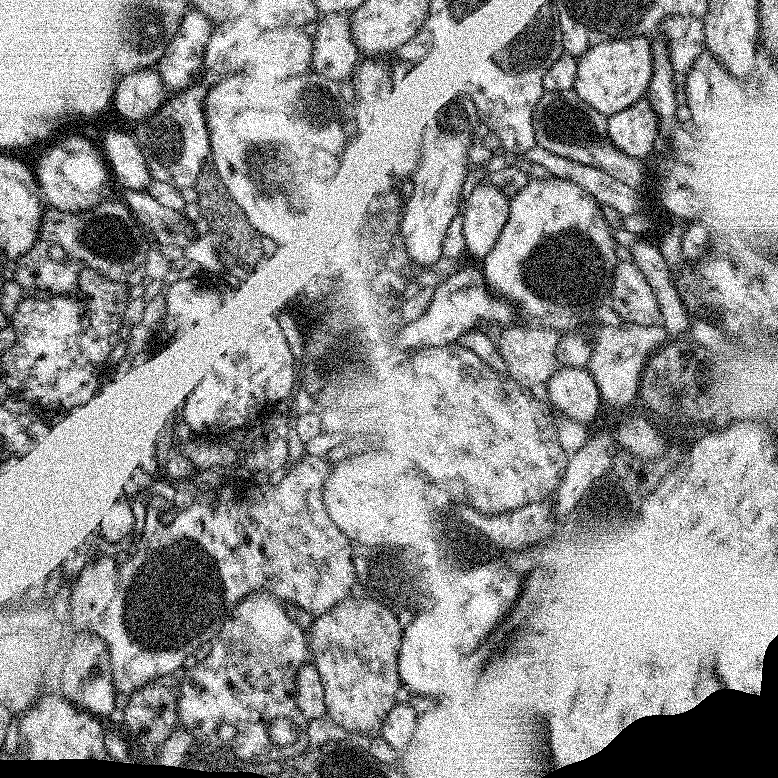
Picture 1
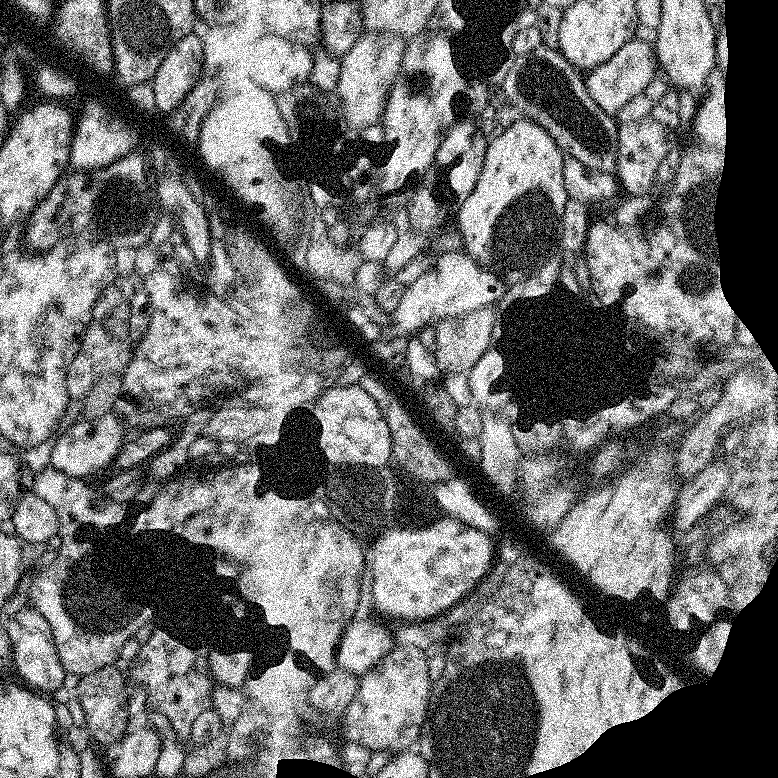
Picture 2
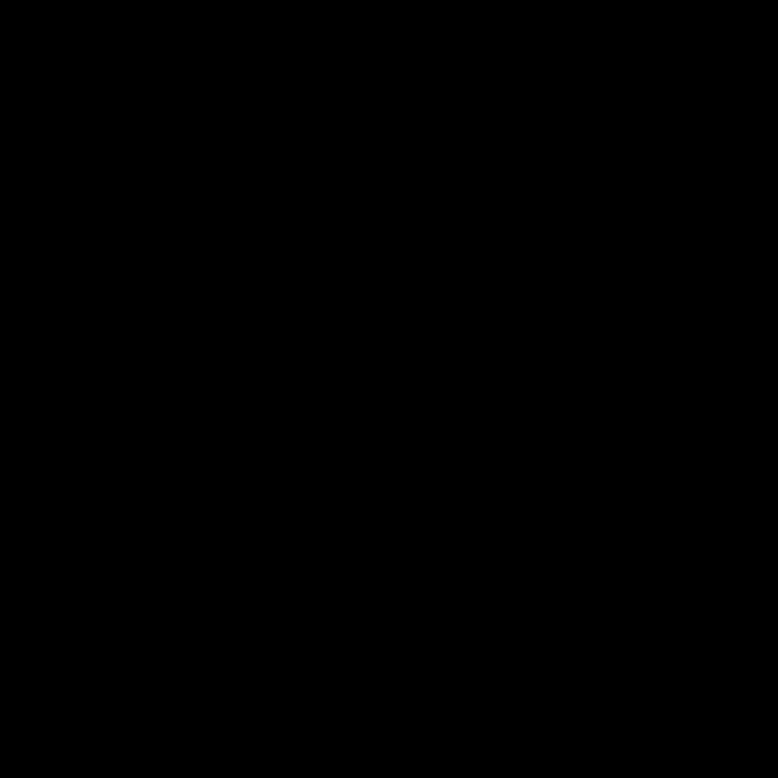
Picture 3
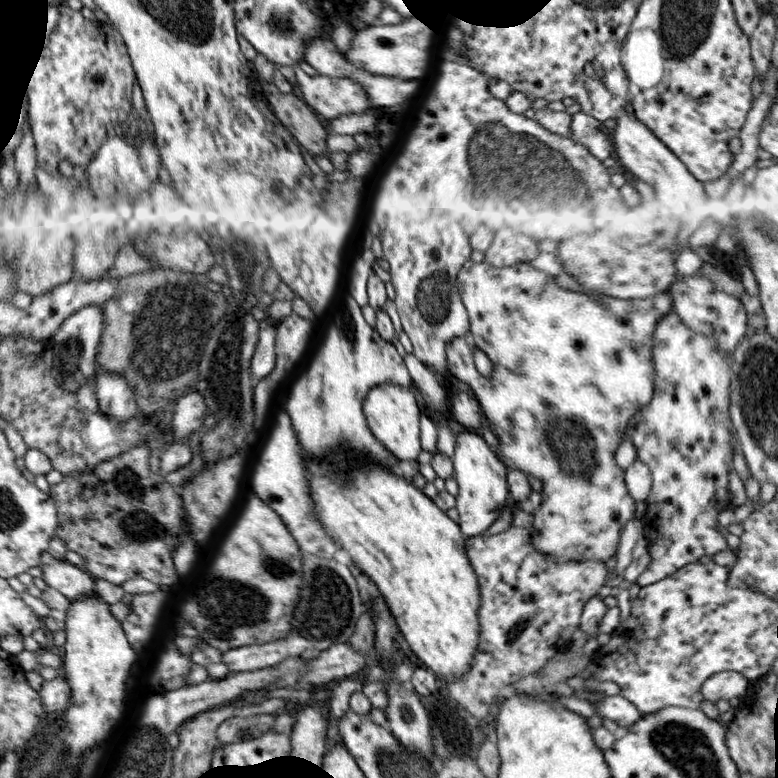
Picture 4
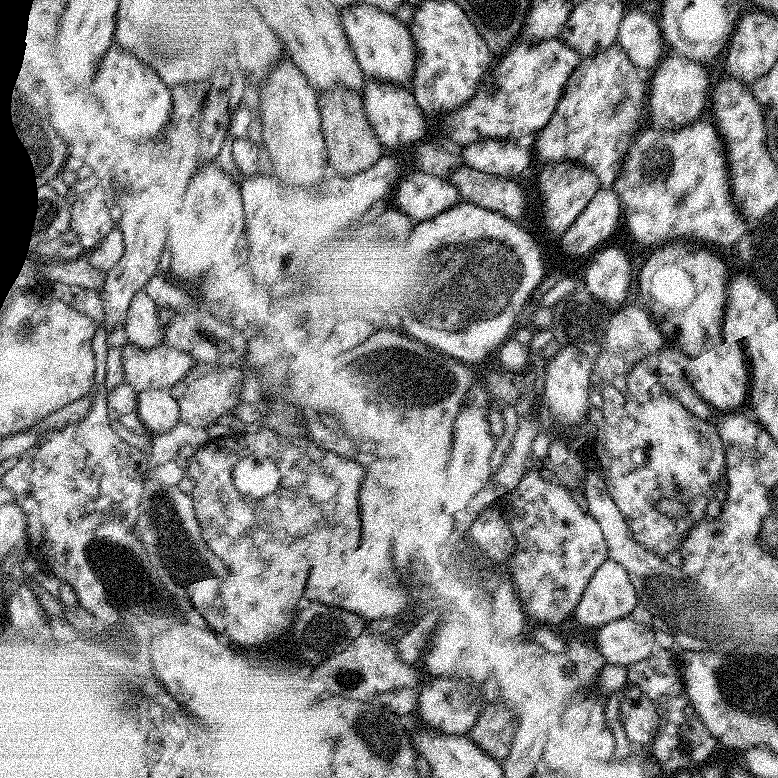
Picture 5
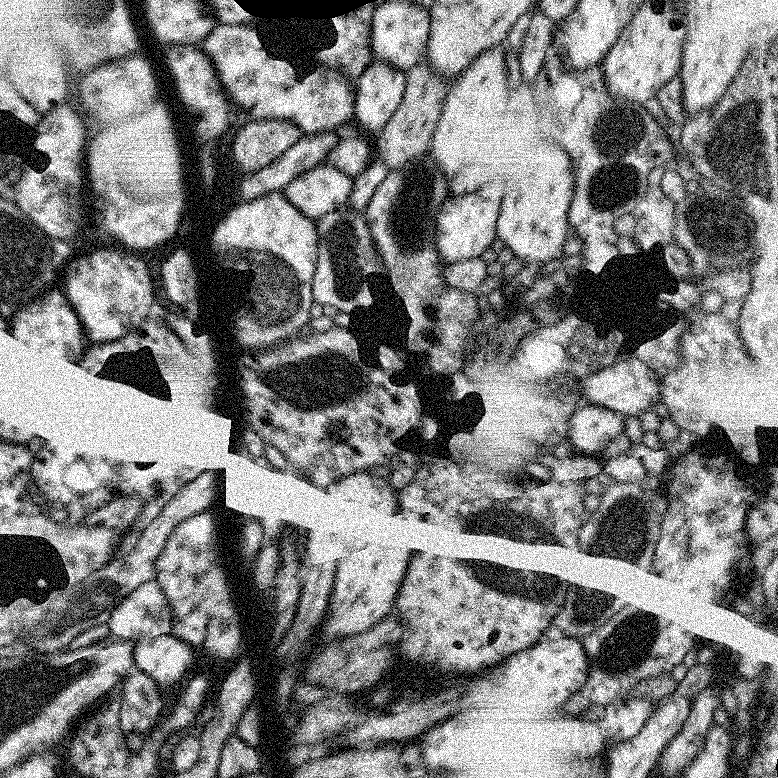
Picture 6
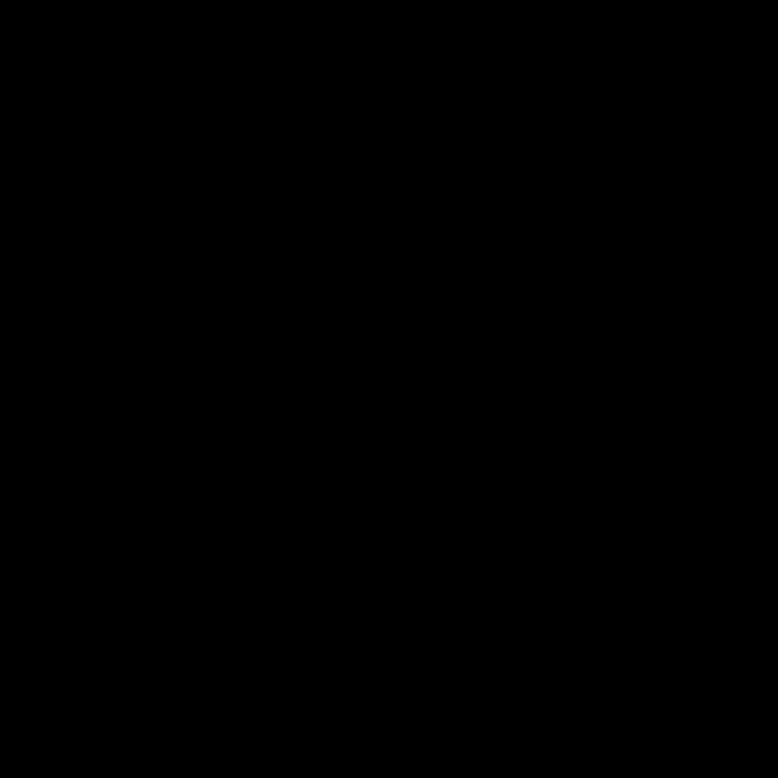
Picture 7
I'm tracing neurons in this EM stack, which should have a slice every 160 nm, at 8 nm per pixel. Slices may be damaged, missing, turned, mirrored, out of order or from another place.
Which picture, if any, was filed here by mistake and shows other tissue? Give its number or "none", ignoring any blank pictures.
4

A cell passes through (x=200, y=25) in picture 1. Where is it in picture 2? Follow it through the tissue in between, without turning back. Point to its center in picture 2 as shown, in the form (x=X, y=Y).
(x=182, y=69)

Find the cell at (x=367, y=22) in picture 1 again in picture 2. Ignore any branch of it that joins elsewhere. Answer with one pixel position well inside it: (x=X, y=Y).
(x=401, y=3)

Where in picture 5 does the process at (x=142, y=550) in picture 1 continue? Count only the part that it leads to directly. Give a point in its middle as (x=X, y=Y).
(x=565, y=681)

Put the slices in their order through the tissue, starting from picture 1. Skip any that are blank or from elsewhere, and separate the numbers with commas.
1, 2, 5, 6

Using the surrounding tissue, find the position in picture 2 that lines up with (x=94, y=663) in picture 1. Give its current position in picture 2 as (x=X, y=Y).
(x=29, y=650)

